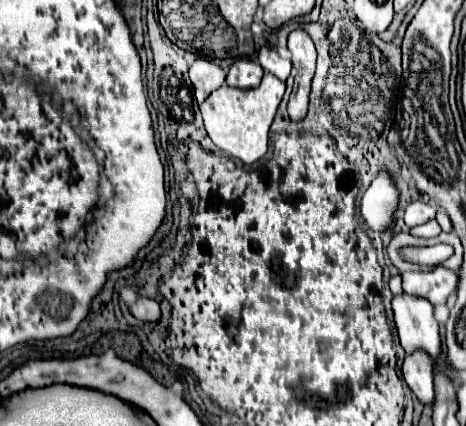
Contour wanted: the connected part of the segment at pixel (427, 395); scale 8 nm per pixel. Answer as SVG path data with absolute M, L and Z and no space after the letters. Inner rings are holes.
M424 352L406 354L402 364L402 374L406 384L422 404L430 404L434 400L432 364L428 364L428 356L424 356Z

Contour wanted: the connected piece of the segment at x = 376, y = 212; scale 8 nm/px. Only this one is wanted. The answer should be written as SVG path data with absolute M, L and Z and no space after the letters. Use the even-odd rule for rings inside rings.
M384 170L366 190L362 202L360 202L360 210L362 210L362 218L364 224L370 230L384 230L394 216L398 204L398 192L388 176L388 172Z

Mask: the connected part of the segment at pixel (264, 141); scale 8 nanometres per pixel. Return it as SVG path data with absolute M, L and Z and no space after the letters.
M264 74L260 86L254 90L238 90L226 84L220 86L216 92L208 96L208 100L204 100L204 104L200 104L200 112L210 140L220 150L230 154L232 158L242 160L244 164L260 160L268 150L270 124L282 96L284 96L284 82L272 74Z

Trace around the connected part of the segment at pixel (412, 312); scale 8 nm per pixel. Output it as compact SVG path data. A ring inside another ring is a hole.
M402 292L392 298L392 310L404 350L412 352L422 348L436 360L440 354L440 336L434 306L420 296L408 296Z

